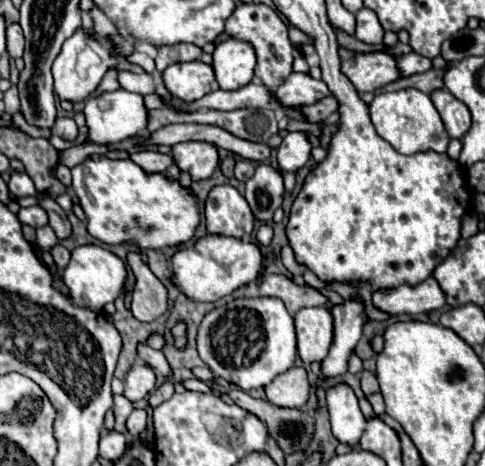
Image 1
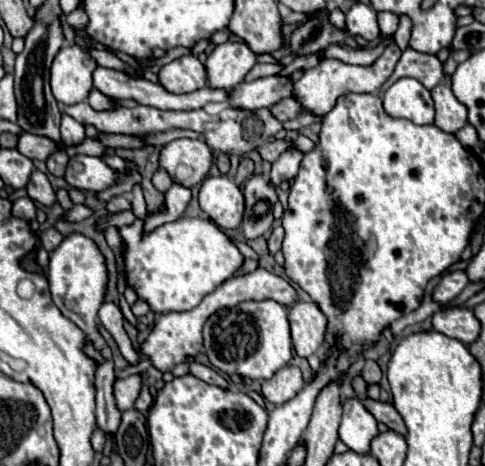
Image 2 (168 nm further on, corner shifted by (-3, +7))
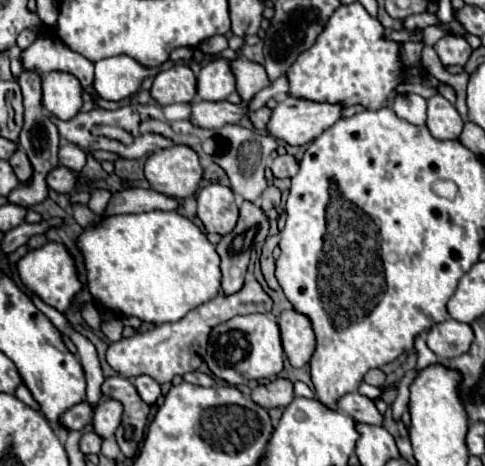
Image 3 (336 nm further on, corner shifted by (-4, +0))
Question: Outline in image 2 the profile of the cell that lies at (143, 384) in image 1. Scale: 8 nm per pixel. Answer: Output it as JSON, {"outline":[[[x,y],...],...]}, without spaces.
{"outline":[[[137,374],[129,376],[129,378],[123,378],[123,380],[117,380],[113,384],[113,396],[115,396],[115,404],[121,412],[133,408],[137,396],[139,396],[139,390],[141,390],[141,378]]]}

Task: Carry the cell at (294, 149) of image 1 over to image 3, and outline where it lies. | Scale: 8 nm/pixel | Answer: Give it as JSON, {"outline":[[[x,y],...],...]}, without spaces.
{"outline":[[[268,185],[266,191],[262,193],[262,207],[264,211],[270,211],[272,207],[280,205],[280,189],[276,185]]]}

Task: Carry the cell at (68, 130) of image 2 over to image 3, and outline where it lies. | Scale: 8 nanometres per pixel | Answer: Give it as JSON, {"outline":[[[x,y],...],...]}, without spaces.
{"outline":[[[62,141],[60,145],[60,163],[72,171],[82,171],[82,167],[86,165],[86,151],[70,141]]]}

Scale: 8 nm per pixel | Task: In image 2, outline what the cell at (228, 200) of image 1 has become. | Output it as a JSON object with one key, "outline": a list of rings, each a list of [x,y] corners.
{"outline":[[[217,176],[203,180],[199,206],[221,230],[235,230],[241,224],[245,200],[239,186],[231,178]]]}

